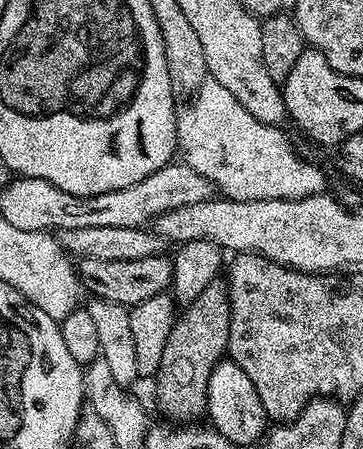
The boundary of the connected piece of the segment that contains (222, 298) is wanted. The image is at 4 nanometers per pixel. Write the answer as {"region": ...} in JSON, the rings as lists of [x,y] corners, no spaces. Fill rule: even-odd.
{"region":[[[215,282],[195,298],[195,302],[184,305],[183,311],[173,321],[171,338],[167,338],[167,346],[163,350],[163,362],[159,362],[159,370],[155,377],[157,383],[157,408],[164,419],[169,422],[197,422],[200,416],[206,415],[207,378],[211,378],[211,370],[226,355],[229,346],[229,290],[224,283]]]}

